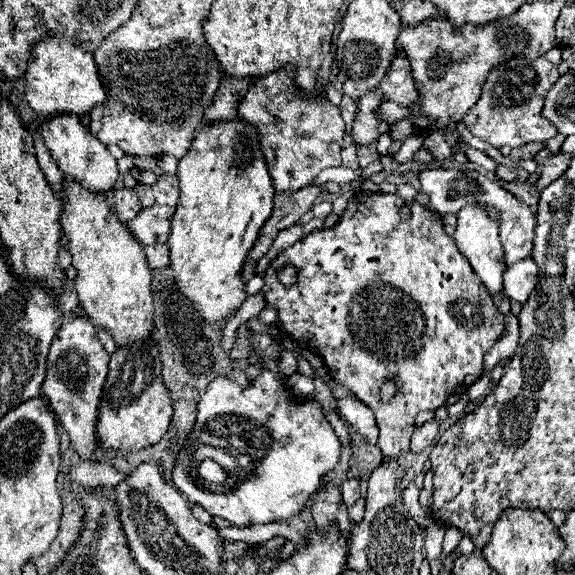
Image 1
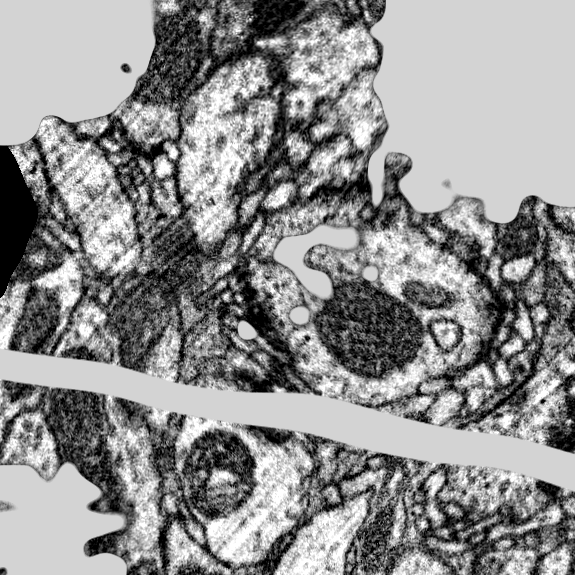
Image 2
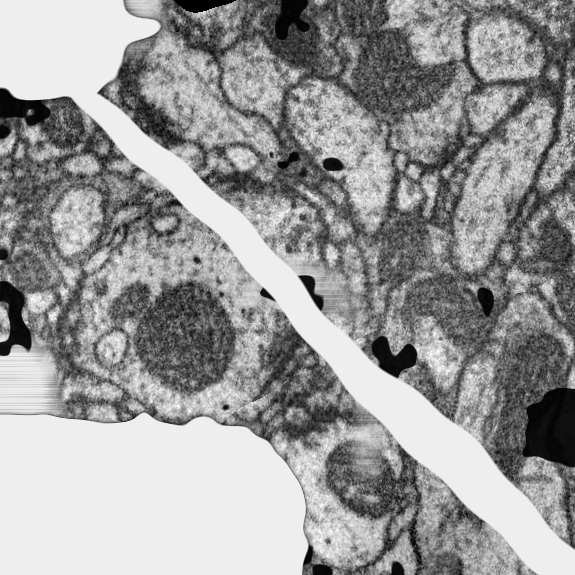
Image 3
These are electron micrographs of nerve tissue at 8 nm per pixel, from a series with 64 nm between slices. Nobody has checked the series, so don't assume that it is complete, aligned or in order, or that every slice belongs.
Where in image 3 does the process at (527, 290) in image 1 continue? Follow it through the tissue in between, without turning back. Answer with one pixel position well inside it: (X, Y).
(37, 302)

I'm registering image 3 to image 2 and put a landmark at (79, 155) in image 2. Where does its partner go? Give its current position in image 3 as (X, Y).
(501, 161)

